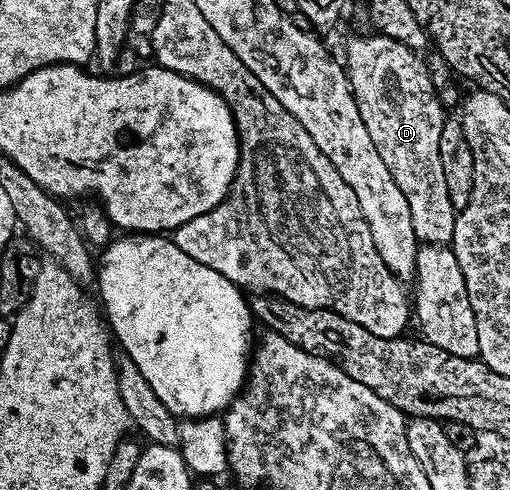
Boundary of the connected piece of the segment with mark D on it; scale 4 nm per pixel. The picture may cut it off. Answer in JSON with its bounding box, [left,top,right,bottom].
[342,34,458,245]

